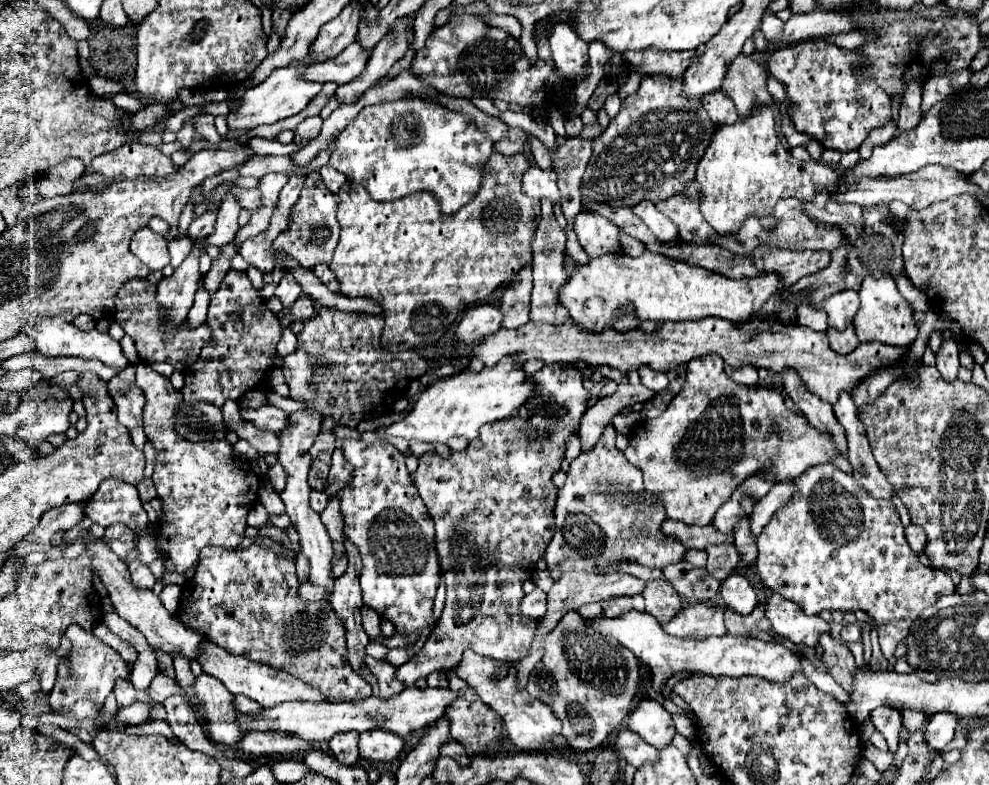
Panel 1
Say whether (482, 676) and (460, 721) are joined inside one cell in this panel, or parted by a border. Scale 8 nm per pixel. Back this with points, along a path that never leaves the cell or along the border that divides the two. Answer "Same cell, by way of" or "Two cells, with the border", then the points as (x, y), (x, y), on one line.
Two cells, with the border (453, 672), (470, 685), (482, 703), (488, 705), (490, 709), (493, 709), (501, 717), (506, 738)

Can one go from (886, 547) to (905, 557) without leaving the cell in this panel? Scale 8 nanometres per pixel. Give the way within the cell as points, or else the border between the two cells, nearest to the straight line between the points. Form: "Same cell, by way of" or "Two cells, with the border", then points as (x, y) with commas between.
Same cell, by way of (889, 564)

